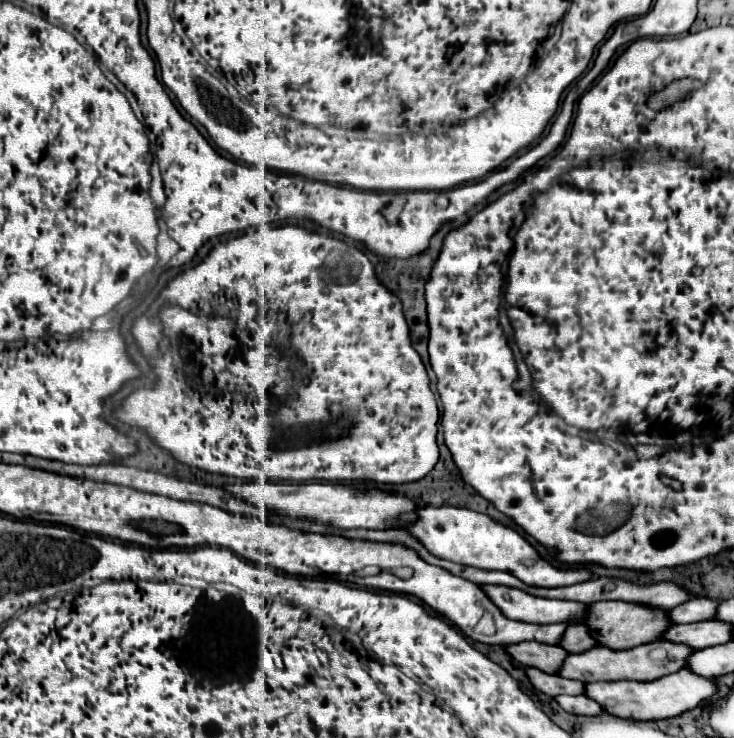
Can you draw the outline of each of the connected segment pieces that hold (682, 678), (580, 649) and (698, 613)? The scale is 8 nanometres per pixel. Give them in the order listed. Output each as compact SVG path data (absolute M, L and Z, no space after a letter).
M680 669L672 675L664 675L656 681L600 681L600 683L588 683L584 695L588 695L592 701L600 703L600 707L614 715L634 721L652 721L652 719L668 719L682 715L688 709L694 709L700 701L712 697L716 691L716 685L700 675L694 675L692 671Z
M578 623L578 625L568 625L568 629L564 631L558 645L564 647L568 653L584 653L592 645L596 645L596 639L590 635L588 627Z
M704 597L692 599L688 603L680 603L678 607L668 611L670 623L696 623L696 621L708 621L714 617L718 607L718 601L710 601Z

